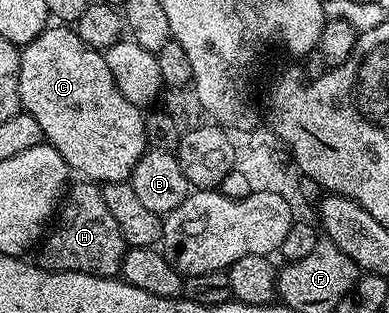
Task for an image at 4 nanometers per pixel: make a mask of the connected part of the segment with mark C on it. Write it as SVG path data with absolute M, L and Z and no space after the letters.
M48 26L33 42L22 45L19 54L19 103L22 111L37 118L43 139L54 147L67 163L72 173L80 172L80 177L91 182L122 184L130 181L133 166L142 158L149 145L145 134L144 113L130 104L117 90L109 66L98 48L90 48L75 33L71 26Z

